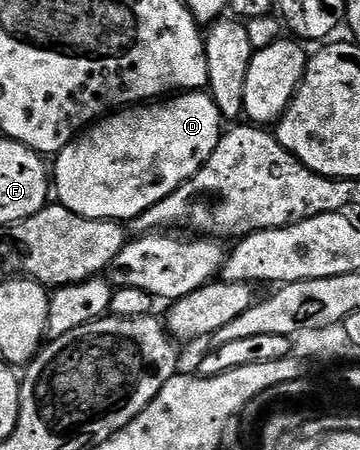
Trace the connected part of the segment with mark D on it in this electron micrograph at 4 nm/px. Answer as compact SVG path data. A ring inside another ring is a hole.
M196 92L181 93L164 101L137 105L104 116L56 156L55 167L53 163L53 189L56 198L59 197L64 210L89 220L125 223L150 209L139 219L140 232L143 233L165 229L168 228L165 226L175 223L185 223L187 208L199 195L192 178L222 144L225 133L223 126L225 121L214 98Z

